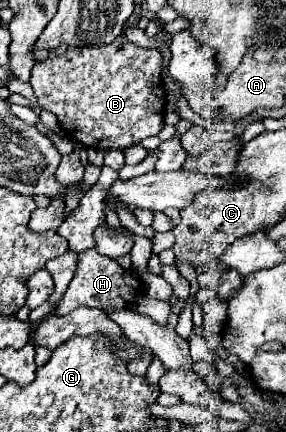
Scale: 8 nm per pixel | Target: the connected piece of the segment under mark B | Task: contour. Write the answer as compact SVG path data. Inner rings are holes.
M124 36L102 48L64 52L52 64L36 64L32 90L42 110L54 112L62 132L88 148L126 150L148 136L158 136L164 126L166 90L160 76L162 54L138 48Z

